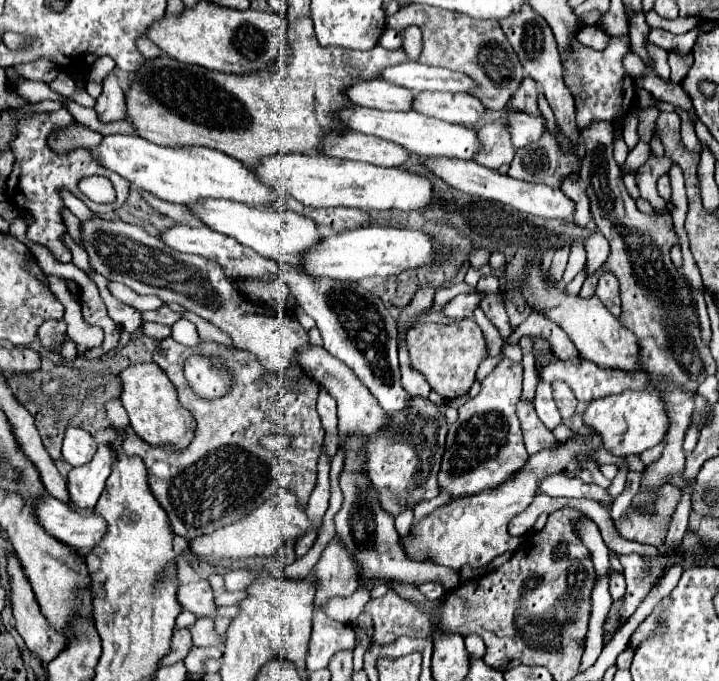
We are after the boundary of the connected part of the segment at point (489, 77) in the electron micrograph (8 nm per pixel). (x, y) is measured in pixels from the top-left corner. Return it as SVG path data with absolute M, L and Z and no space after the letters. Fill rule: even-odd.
M406 5L400 7L398 13L388 17L386 25L388 27L418 25L422 31L422 53L418 61L424 65L446 67L450 71L462 71L470 75L474 81L480 83L482 93L478 93L478 97L488 109L504 109L510 101L510 95L514 93L514 87L518 87L518 79L524 79L522 65L514 55L514 49L510 47L506 33L498 25L498 21L470 19L468 15L438 7Z

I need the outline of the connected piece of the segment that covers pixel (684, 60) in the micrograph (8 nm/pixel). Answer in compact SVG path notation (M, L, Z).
M670 51L668 55L668 63L670 63L670 69L672 69L672 83L680 83L686 75L686 71L690 69L690 63L692 63L692 53L686 53L686 55L678 55L674 51Z

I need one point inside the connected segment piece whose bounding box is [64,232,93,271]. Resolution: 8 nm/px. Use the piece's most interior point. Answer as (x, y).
(80, 258)

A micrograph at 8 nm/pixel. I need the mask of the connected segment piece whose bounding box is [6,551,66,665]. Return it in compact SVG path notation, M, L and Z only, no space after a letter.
M14 551L8 553L6 571L10 575L10 603L12 603L12 615L14 615L14 629L22 635L26 647L38 655L42 665L46 665L46 663L50 663L50 659L54 659L64 649L66 641L58 631L54 631L54 627L50 627L48 619L44 617L44 613L40 609L40 603L38 603L38 599L36 599L36 595L32 591L32 585L30 585L28 577L26 577L26 573L22 569L22 563L16 557Z

